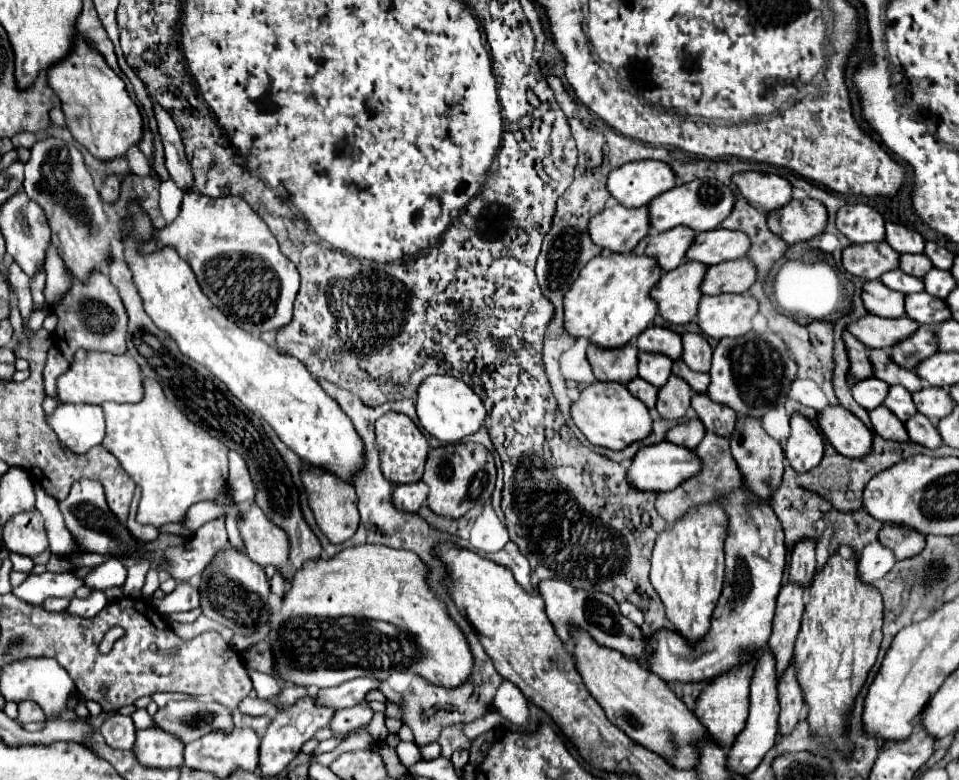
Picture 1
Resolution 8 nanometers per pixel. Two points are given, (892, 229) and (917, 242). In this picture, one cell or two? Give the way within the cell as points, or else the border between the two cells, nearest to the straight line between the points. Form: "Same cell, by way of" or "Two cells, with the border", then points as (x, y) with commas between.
Same cell, by way of (914, 246)

